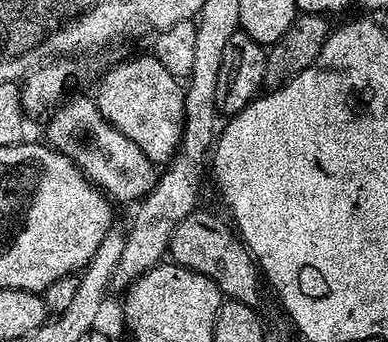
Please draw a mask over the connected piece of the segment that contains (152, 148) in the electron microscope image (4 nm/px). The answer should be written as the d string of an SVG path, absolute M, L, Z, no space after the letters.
M153 55L131 57L115 65L99 81L93 100L103 118L125 139L133 139L152 163L166 163L179 149L183 134L183 94L180 78L169 75Z

